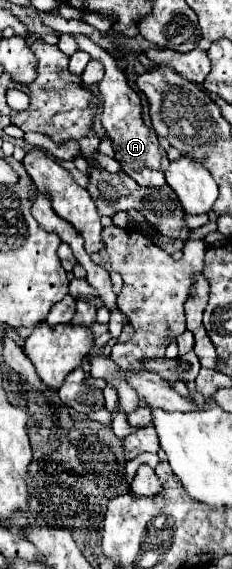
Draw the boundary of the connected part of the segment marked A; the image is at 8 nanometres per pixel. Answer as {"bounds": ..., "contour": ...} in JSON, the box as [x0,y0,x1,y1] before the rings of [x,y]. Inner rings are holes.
{"bounds":[73,35,169,187],"contour":[[[73,35],[79,49],[87,51],[93,59],[101,61],[105,67],[105,77],[99,81],[99,93],[103,97],[103,113],[101,113],[101,121],[103,127],[107,131],[107,135],[113,141],[115,147],[115,159],[121,163],[123,171],[133,177],[139,185],[145,187],[157,187],[157,185],[165,185],[165,169],[169,167],[169,159],[165,149],[159,145],[157,133],[149,127],[145,127],[143,119],[141,119],[141,99],[139,95],[129,87],[125,73],[117,67],[115,57],[111,57],[105,49],[101,49],[99,45],[95,45],[89,37],[85,35]]]}

